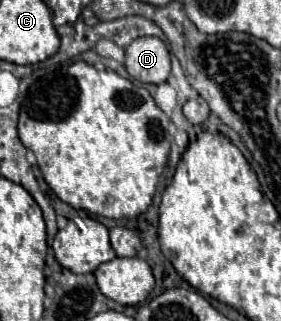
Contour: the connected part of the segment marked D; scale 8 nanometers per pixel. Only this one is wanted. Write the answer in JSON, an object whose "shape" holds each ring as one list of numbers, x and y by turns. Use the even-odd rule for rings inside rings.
{"shape":[[142,36,126,48,128,74,144,84,162,84,170,74,170,52,160,38]]}

